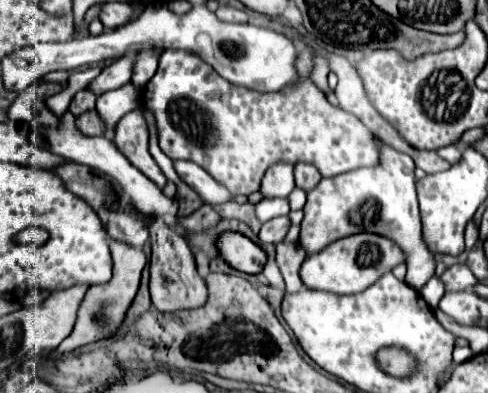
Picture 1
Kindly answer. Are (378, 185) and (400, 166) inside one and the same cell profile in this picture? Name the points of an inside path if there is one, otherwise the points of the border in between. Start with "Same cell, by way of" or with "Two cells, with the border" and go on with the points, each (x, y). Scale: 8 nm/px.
Same cell, by way of (396, 176)

